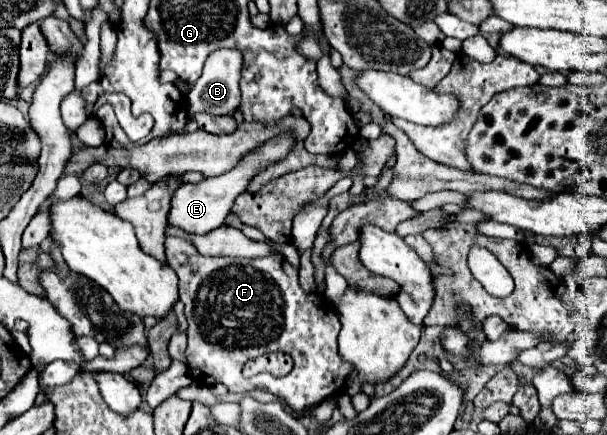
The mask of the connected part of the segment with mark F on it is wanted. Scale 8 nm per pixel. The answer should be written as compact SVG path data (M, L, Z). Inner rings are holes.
M181 238L165 240L167 264L179 276L179 298L185 304L185 316L189 322L187 334L189 344L185 350L187 366L191 376L199 384L221 382L229 388L229 392L243 392L253 388L267 388L269 392L285 398L293 410L303 410L307 406L319 404L323 398L343 392L343 382L347 378L347 362L339 358L337 352L337 334L341 330L341 322L337 318L337 310L327 302L323 294L307 294L301 290L297 280L297 266L287 264L285 258L275 252L263 258L203 258L197 248ZM265 352L285 352L293 358L293 370L283 376L253 376L245 378L241 374L243 364L249 358L261 356Z

